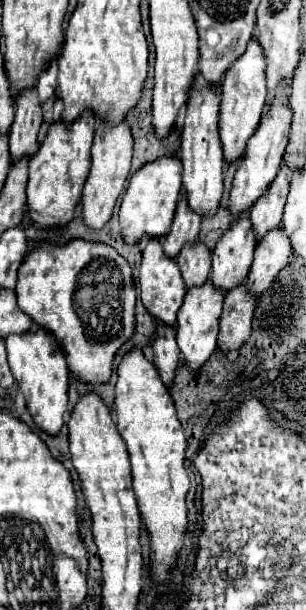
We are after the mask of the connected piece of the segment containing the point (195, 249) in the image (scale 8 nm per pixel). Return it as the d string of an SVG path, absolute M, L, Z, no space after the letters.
M203 243L185 245L183 251L177 255L177 265L183 275L185 287L199 287L209 279L211 271L211 251Z

